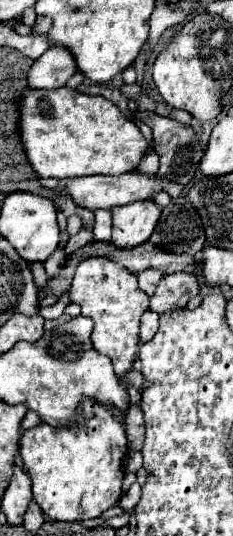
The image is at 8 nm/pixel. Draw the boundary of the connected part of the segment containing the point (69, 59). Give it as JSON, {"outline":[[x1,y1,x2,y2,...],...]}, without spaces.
{"outline":[[50,46,38,60,34,60,28,72,28,86,52,90,64,86,72,74,76,74,76,66,70,50,64,46]]}

